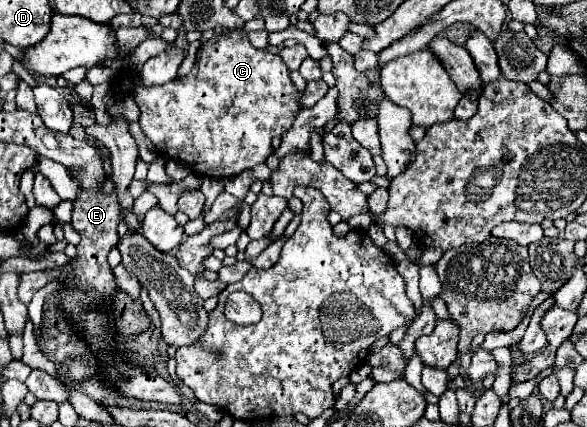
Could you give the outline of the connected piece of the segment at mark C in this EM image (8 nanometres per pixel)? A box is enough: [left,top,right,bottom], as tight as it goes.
[114,32,302,178]

